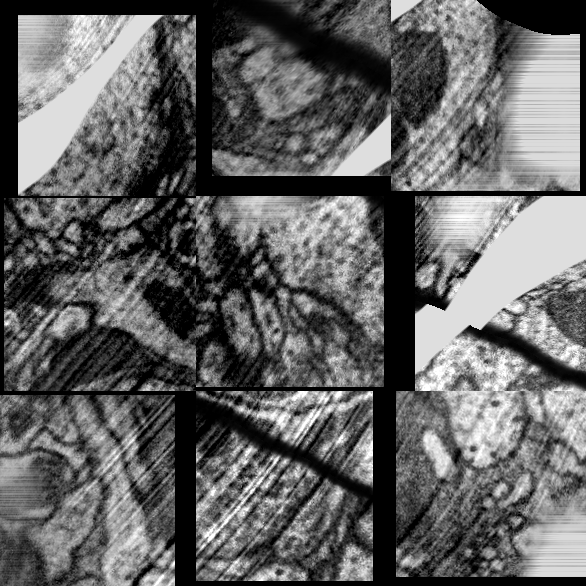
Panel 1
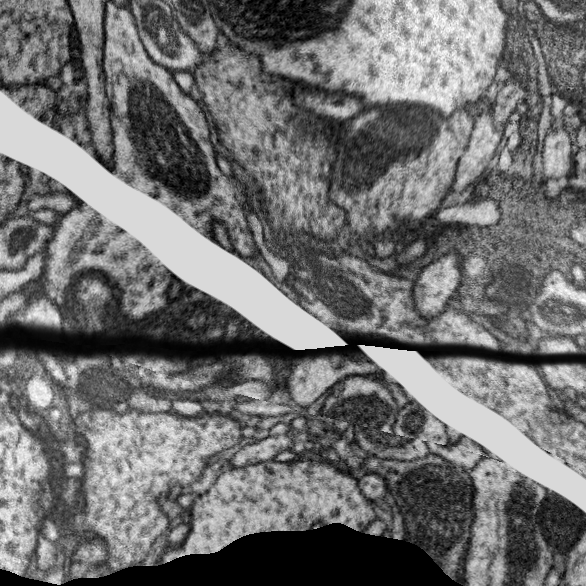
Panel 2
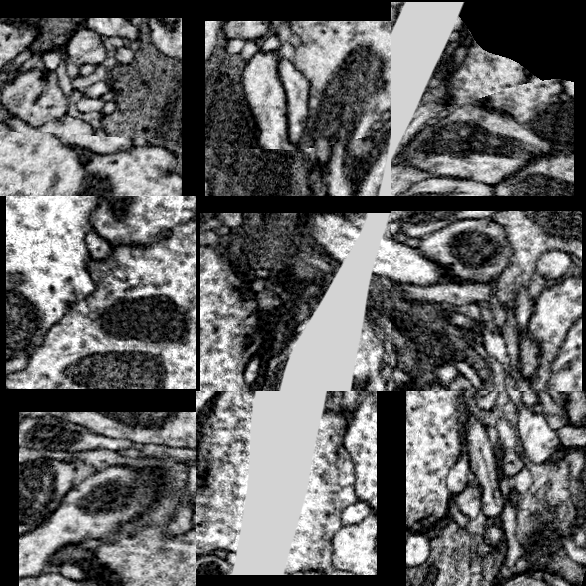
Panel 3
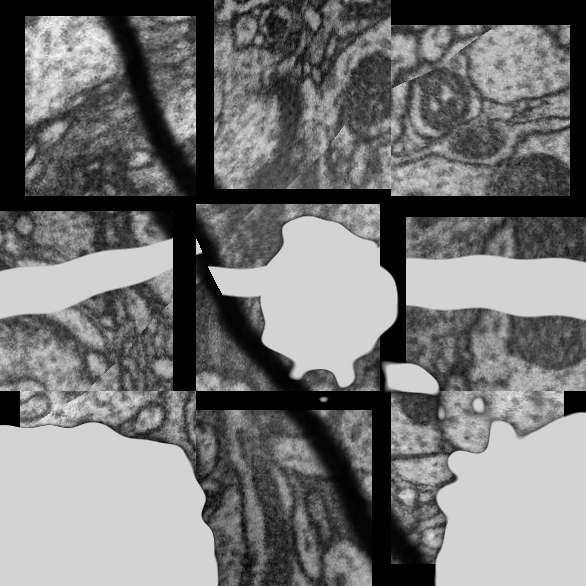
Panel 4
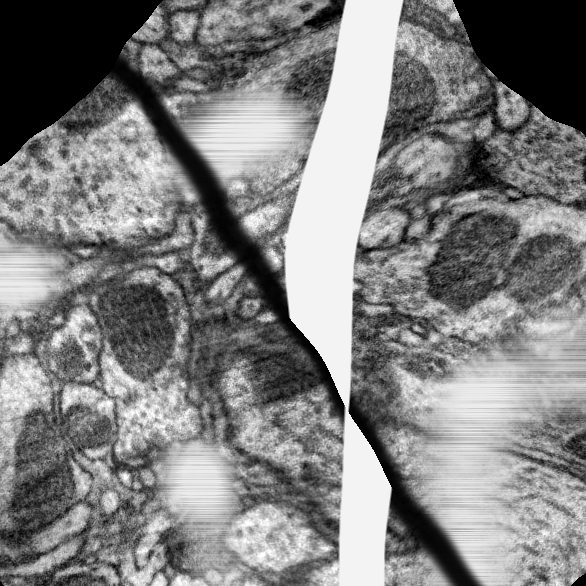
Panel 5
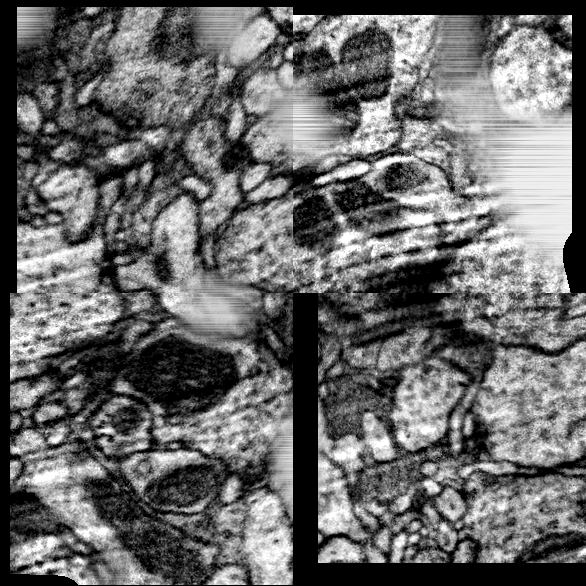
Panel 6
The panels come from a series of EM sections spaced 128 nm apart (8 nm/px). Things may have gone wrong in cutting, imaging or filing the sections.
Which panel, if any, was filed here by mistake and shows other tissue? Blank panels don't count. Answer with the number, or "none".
none

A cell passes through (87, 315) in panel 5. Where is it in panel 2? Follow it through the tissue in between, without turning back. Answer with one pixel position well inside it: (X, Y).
(359, 416)

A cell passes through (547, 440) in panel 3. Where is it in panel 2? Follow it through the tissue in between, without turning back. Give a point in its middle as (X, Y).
(262, 451)

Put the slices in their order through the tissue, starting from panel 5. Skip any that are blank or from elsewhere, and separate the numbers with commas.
5, 6, 1, 3, 4, 2

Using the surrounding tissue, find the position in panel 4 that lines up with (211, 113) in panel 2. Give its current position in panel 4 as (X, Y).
(399, 177)

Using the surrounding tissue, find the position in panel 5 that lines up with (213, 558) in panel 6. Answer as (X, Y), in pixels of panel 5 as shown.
(69, 496)

